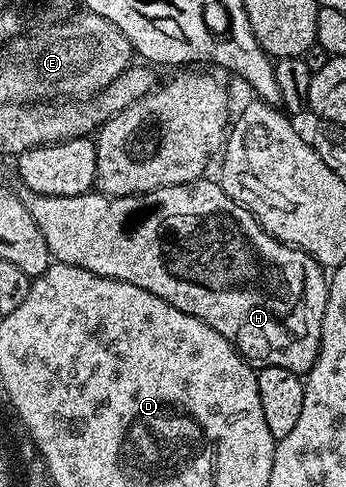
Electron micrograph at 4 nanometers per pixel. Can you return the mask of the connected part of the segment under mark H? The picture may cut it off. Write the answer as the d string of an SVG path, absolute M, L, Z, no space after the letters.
M203 177L147 195L52 197L22 189L17 196L32 213L32 221L44 233L44 241L48 241L48 249L57 262L148 289L148 293L216 329L255 368L279 367L299 373L312 369L321 349L327 272L307 251L281 243L266 232L248 208L224 193L221 182Z

